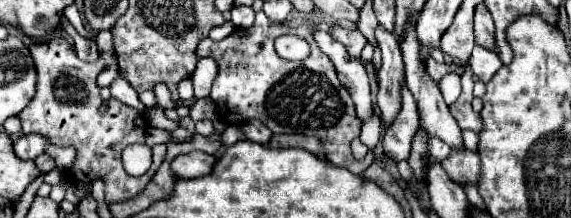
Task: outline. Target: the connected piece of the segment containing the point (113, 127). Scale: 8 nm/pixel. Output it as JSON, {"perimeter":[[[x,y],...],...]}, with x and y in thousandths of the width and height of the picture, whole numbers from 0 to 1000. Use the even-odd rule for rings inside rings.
{"perimeter":[[[98,165],[81,193],[60,193],[53,202],[53,248],[63,294],[63,431],[53,459],[53,477],[32,523],[39,560],[39,606],[67,606],[77,615],[91,642],[98,670],[130,670],[137,688],[133,743],[119,789],[119,817],[126,835],[140,835],[144,853],[158,862],[158,835],[172,807],[182,817],[186,835],[186,927],[207,927],[214,908],[231,908],[256,853],[256,835],[270,807],[277,780],[291,670],[273,661],[266,670],[266,761],[256,798],[249,807],[228,807],[217,789],[214,761],[214,688],[217,670],[231,651],[252,661],[256,642],[256,550],[249,523],[242,523],[235,495],[207,468],[203,450],[193,459],[193,505],[186,523],[172,514],[172,486],[179,477],[175,450],[175,404],[165,385],[172,330],[182,312],[182,284],[172,275],[168,294],[147,284],[133,257],[130,220],[112,183],[109,165]],[[252,578],[252,587],[249,587]],[[133,780],[133,789],[130,789]]]}

